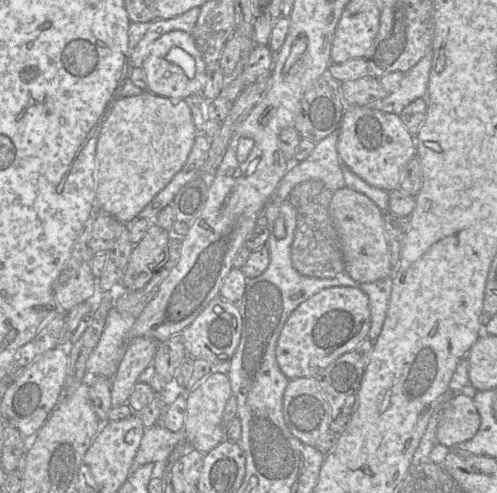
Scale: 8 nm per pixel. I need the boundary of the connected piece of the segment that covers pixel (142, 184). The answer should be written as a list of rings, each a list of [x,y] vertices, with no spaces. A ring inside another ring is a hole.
[[[148,90],[130,97],[117,97],[98,133],[96,151],[96,209],[123,224],[131,224],[139,212],[181,170],[195,142],[198,131],[185,100],[169,99]]]

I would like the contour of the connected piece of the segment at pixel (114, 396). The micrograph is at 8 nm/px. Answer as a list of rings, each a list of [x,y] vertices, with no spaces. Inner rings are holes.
[[[137,337],[130,341],[110,382],[112,406],[128,402],[139,375],[152,365],[158,343],[149,337]]]

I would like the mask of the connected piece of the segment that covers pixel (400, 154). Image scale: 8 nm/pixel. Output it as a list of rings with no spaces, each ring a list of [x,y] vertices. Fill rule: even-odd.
[[[347,105],[338,127],[337,150],[342,164],[366,183],[392,192],[399,188],[402,173],[416,153],[416,141],[399,115]]]

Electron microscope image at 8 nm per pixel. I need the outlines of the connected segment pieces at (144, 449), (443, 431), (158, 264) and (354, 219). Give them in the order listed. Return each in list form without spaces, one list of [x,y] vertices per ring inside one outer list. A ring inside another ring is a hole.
[[[155,424],[145,428],[140,445],[132,461],[129,474],[140,466],[150,462],[167,462],[167,459],[178,442],[182,440],[182,432],[173,432],[163,424]]]
[[[455,393],[440,413],[436,439],[442,445],[455,447],[472,439],[479,430],[481,418],[472,398]]]
[[[155,221],[132,249],[121,283],[126,290],[142,289],[169,259],[168,231]]]
[[[346,186],[333,191],[328,211],[338,233],[345,271],[349,276],[359,283],[372,283],[387,277],[393,279],[385,238],[384,212],[369,197]]]

